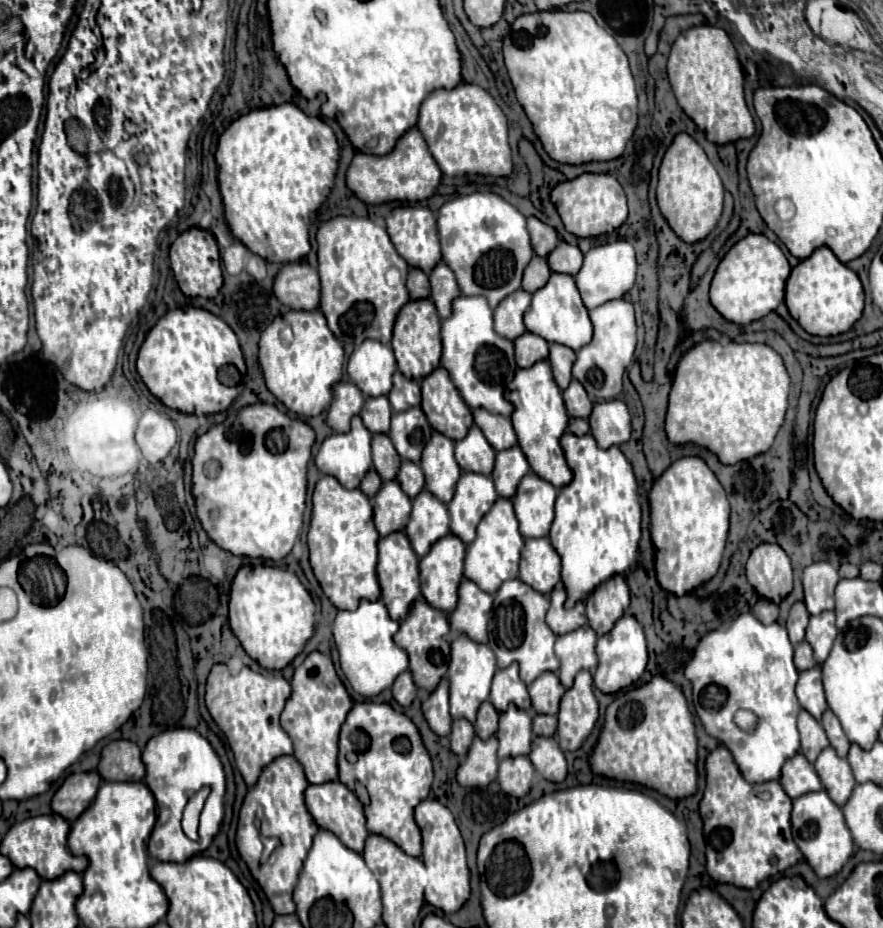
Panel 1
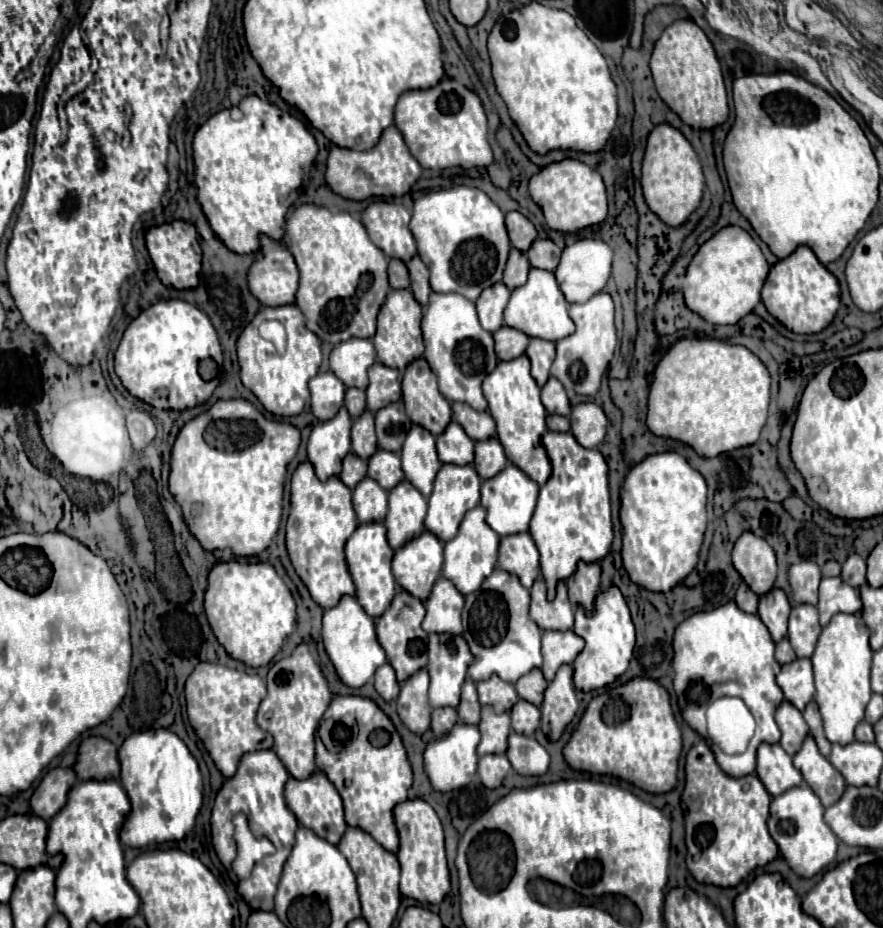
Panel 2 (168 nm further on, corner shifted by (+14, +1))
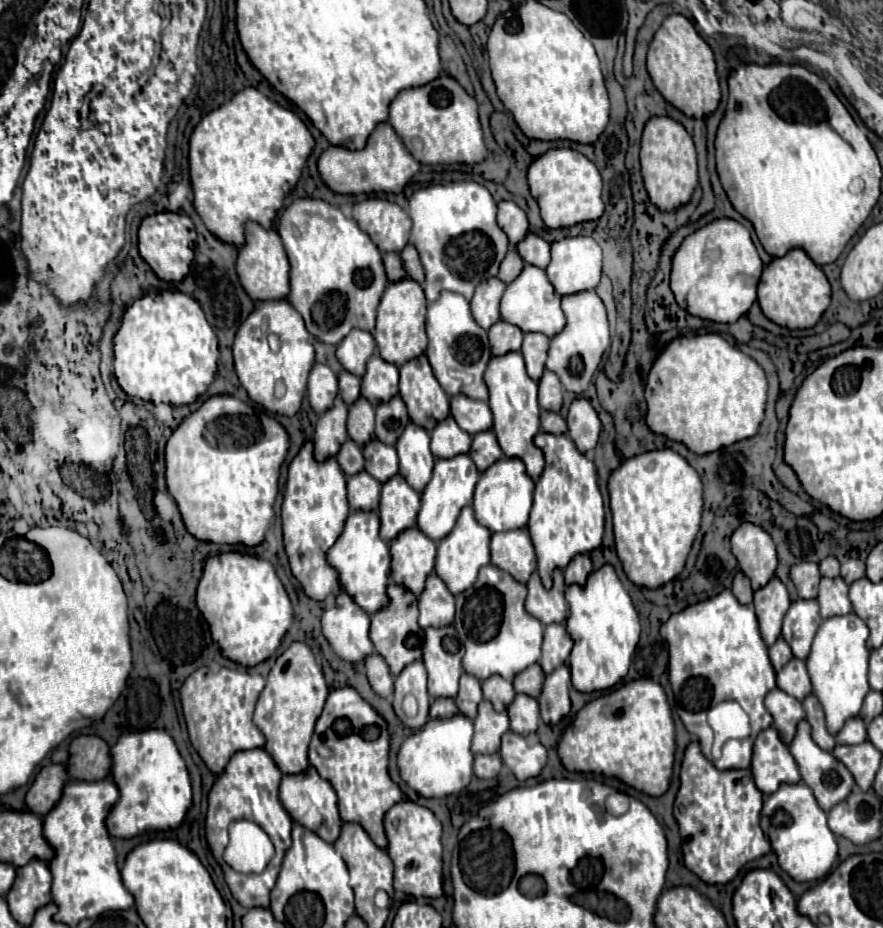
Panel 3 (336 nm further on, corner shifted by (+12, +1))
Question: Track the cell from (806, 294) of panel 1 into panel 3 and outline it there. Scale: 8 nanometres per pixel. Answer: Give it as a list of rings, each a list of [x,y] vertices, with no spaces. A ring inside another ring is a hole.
[[[790,250],[782,258],[774,258],[762,272],[762,280],[758,284],[758,304],[766,318],[772,322],[786,326],[790,330],[806,330],[812,328],[830,306],[830,282],[822,268],[812,262],[812,258],[804,250]]]

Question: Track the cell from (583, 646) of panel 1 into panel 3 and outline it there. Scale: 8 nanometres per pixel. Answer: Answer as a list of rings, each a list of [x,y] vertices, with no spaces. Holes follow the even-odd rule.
[[[548,624],[544,628],[544,644],[542,644],[542,658],[540,658],[540,666],[544,674],[552,674],[554,668],[566,664],[572,646],[574,642],[564,624]]]

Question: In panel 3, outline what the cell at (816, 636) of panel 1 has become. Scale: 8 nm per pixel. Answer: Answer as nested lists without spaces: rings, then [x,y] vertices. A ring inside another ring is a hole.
[[[796,600],[792,602],[790,610],[786,612],[784,624],[786,624],[786,642],[790,644],[796,658],[806,660],[810,654],[810,646],[814,640],[814,634],[820,626],[822,618],[818,614],[818,602],[816,600]]]

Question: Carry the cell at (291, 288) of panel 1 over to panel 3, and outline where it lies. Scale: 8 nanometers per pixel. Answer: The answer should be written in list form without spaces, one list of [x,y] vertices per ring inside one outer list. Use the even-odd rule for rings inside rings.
[[[246,222],[246,244],[238,252],[236,272],[246,294],[256,300],[282,300],[290,294],[290,262],[276,230],[264,230],[258,222]]]

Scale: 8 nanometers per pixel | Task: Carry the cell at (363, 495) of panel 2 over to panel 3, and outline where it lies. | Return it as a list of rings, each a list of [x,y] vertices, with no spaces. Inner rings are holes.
[[[364,470],[350,476],[348,478],[350,508],[352,510],[364,510],[364,512],[378,510],[380,490],[382,490],[382,484],[378,480],[374,480],[374,478],[370,478],[370,474],[366,474]]]

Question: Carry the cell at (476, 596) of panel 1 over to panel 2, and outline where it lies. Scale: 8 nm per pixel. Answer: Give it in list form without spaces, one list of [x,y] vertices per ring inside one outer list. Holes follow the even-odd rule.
[[[444,576],[434,582],[430,596],[424,600],[426,616],[422,628],[426,632],[448,632],[448,634],[462,634],[460,610],[464,606],[464,596],[454,588],[450,580]]]

